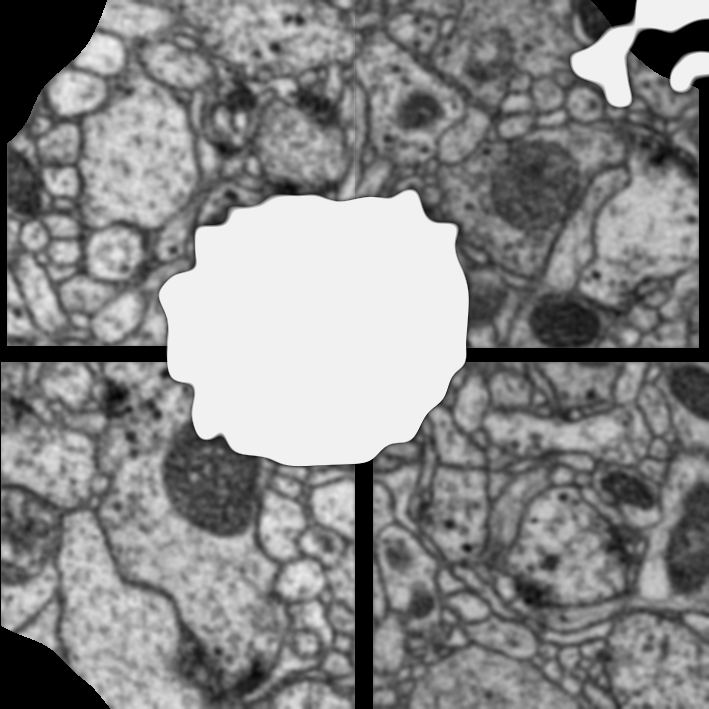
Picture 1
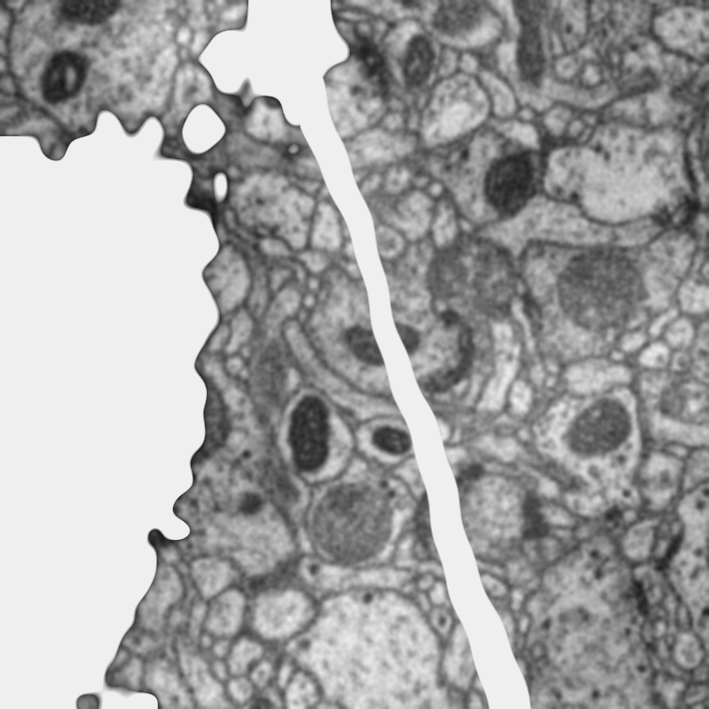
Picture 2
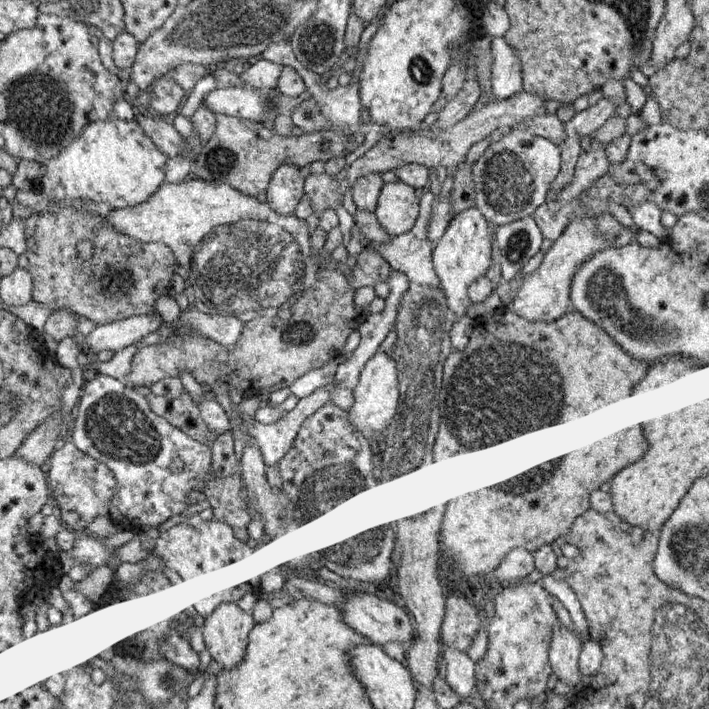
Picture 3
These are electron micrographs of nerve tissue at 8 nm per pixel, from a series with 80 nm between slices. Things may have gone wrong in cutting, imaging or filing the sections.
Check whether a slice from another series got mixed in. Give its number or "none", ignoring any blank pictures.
none

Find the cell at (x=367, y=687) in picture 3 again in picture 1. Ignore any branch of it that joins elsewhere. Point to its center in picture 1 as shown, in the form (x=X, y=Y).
(x=63, y=180)

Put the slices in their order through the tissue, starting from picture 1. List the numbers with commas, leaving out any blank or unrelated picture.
1, 2, 3

